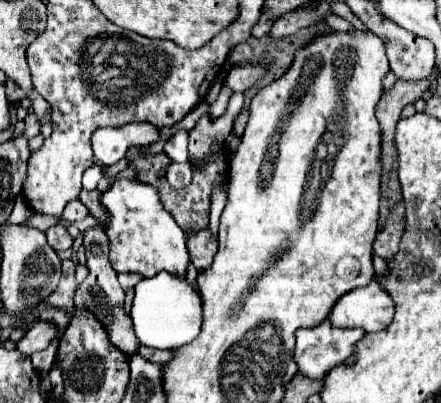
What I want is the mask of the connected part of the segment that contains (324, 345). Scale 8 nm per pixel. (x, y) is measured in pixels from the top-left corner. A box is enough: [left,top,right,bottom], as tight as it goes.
[294,320,362,380]

